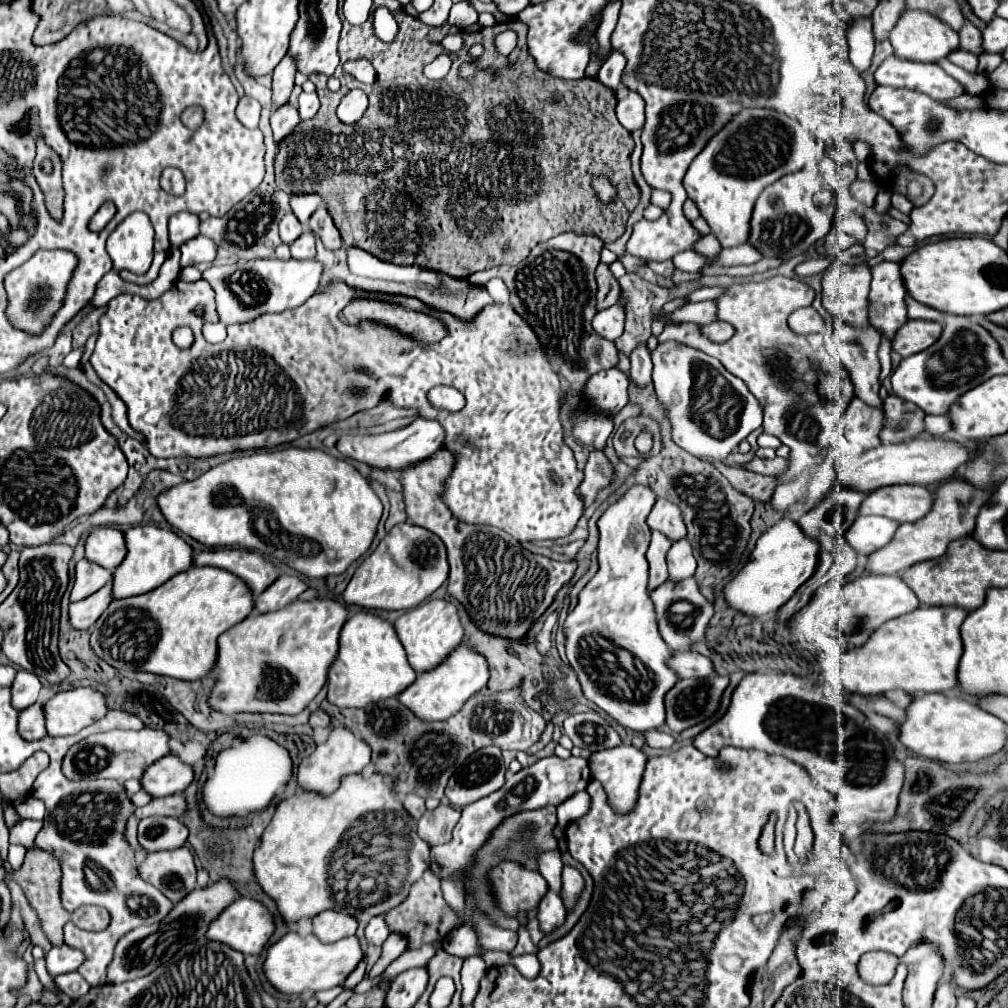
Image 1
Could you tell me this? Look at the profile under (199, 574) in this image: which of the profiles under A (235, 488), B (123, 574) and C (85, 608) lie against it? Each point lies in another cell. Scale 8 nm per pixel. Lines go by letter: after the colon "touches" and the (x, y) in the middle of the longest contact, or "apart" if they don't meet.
A: apart
B: touches (154, 587)
C: touches (101, 614)

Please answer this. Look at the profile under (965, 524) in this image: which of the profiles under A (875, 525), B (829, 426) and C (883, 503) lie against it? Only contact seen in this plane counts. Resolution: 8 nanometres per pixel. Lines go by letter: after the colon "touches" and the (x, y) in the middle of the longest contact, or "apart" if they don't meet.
A: touches (885, 544)
B: apart
C: touches (924, 515)

